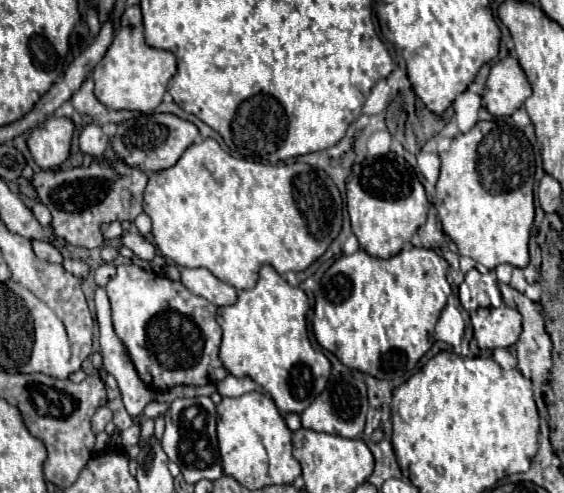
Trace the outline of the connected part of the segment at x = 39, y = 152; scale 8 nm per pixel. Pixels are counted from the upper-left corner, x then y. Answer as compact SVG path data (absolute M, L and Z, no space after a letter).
M48 117L42 125L30 131L26 141L34 161L42 169L52 169L64 163L70 155L74 123L66 117Z

